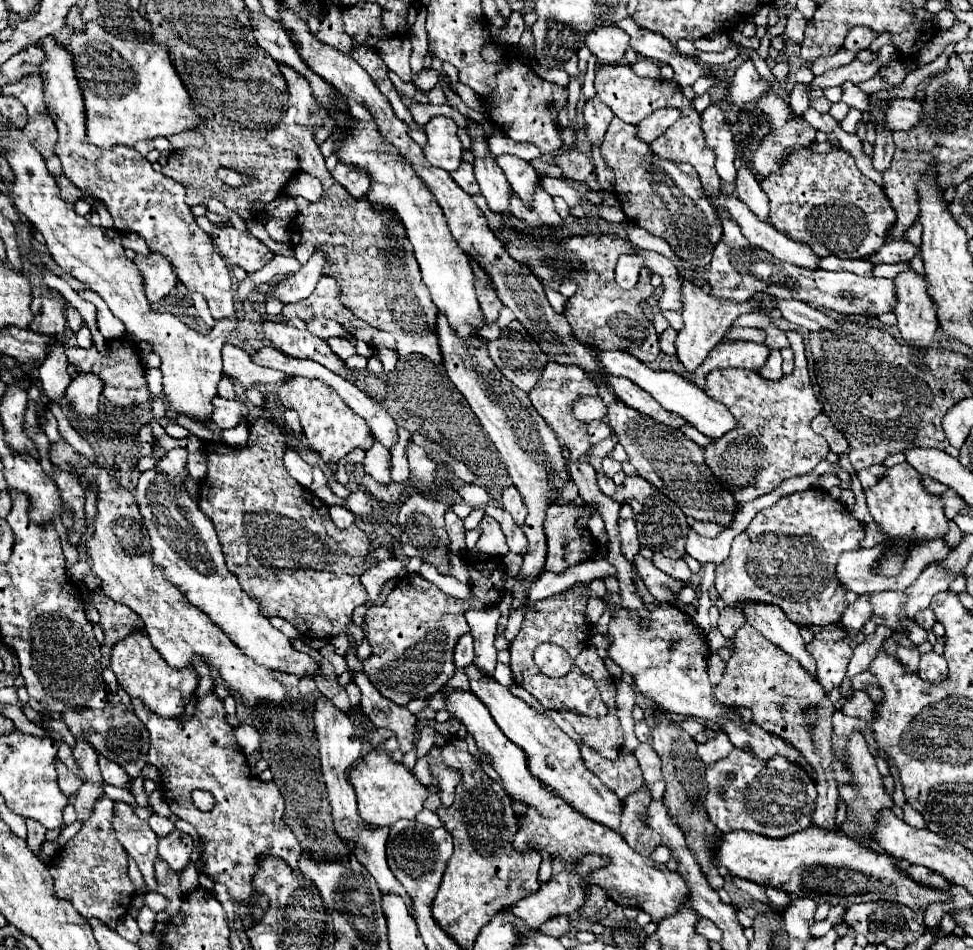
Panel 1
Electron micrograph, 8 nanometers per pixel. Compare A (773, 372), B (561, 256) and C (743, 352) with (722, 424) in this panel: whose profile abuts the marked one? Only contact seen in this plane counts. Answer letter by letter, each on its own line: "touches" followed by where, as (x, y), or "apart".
A: apart
B: touches (619, 349)
C: touches (697, 386)

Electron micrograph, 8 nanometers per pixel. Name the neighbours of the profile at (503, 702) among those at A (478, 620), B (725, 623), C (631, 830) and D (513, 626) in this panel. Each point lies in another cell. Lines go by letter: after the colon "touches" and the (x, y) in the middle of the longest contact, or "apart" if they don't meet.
A: touches (481, 671)
B: apart
C: touches (619, 819)
D: apart

